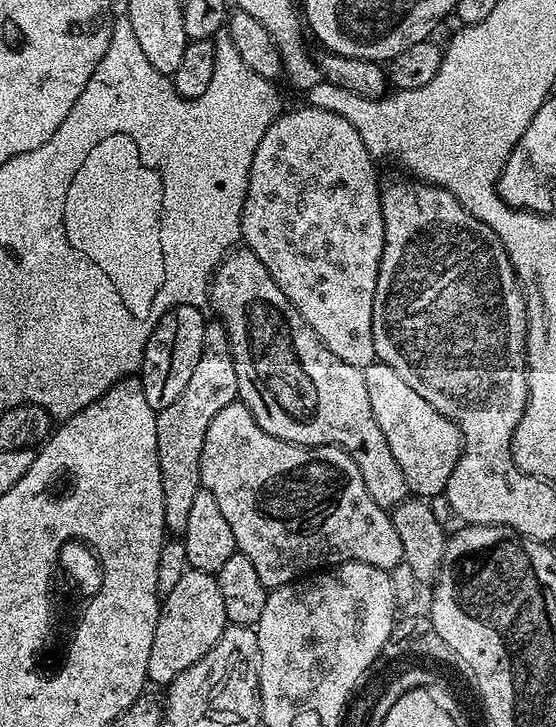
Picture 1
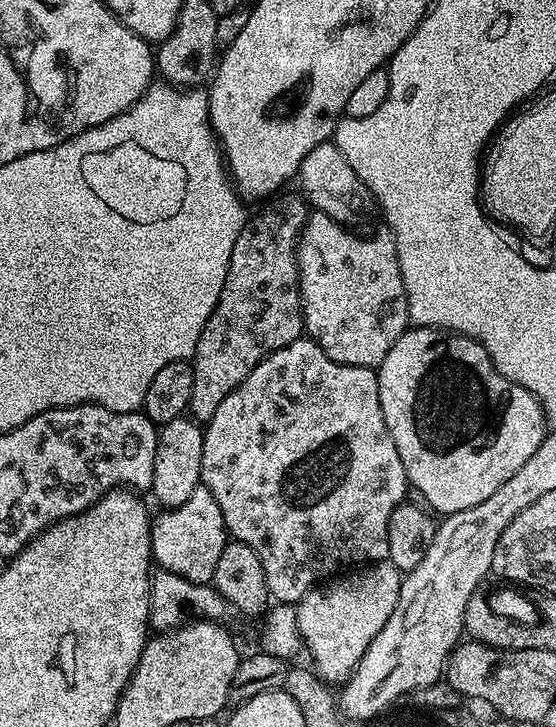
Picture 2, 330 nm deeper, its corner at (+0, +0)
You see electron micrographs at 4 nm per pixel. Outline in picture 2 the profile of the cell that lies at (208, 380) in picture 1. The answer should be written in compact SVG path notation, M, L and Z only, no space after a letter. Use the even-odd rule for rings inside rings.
M303 195L275 197L260 213L249 215L238 242L234 242L234 254L230 254L230 266L226 270L226 282L218 298L218 306L210 314L206 326L200 331L195 354L190 357L194 370L194 390L190 390L188 412L193 420L207 422L214 418L214 410L222 406L226 394L230 394L270 354L290 346L301 339L304 332L304 308L300 305L300 271L296 265L296 246L300 232L310 215L309 205Z

